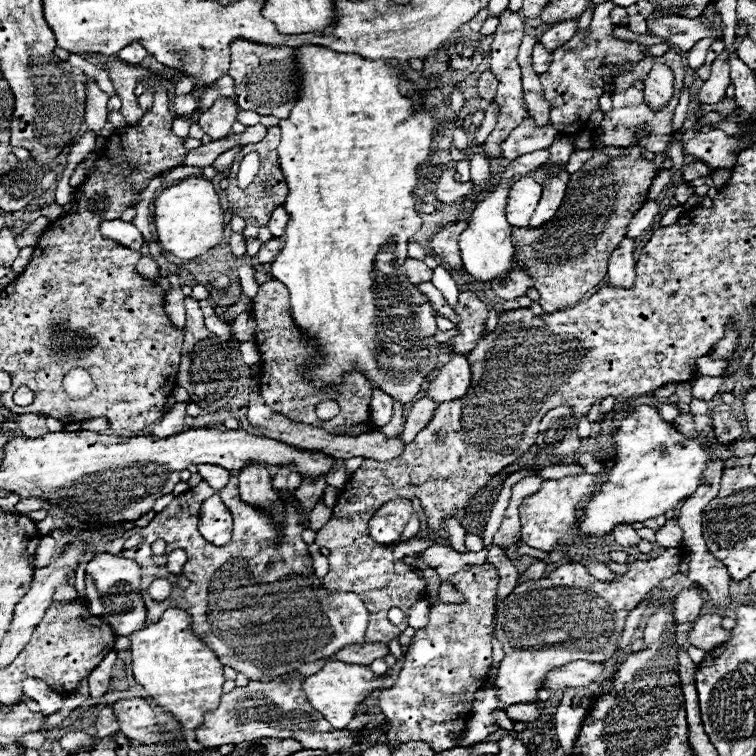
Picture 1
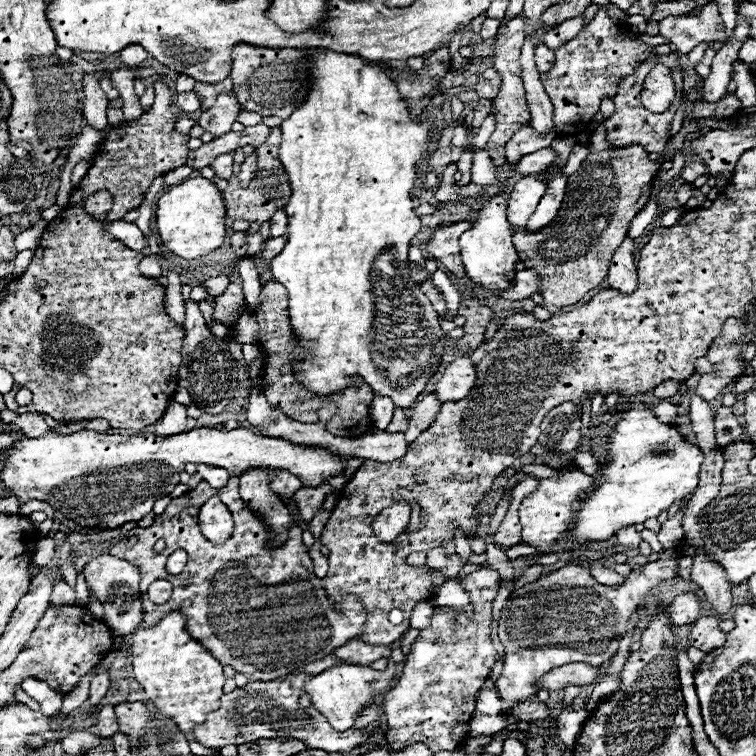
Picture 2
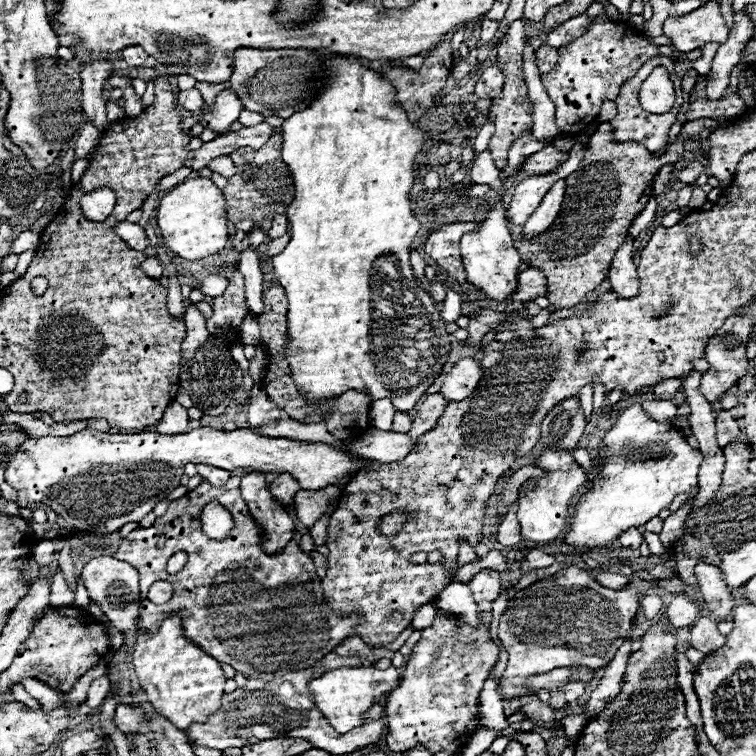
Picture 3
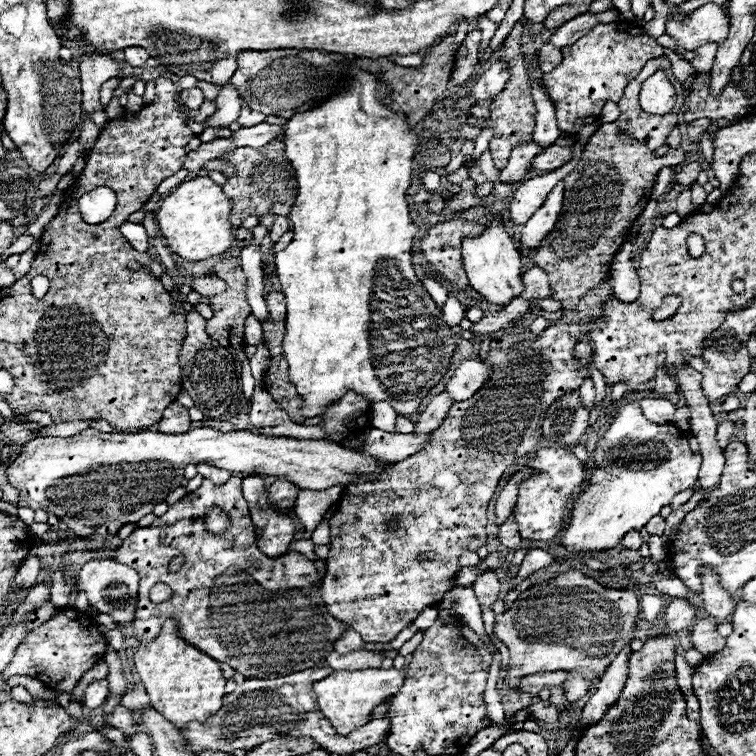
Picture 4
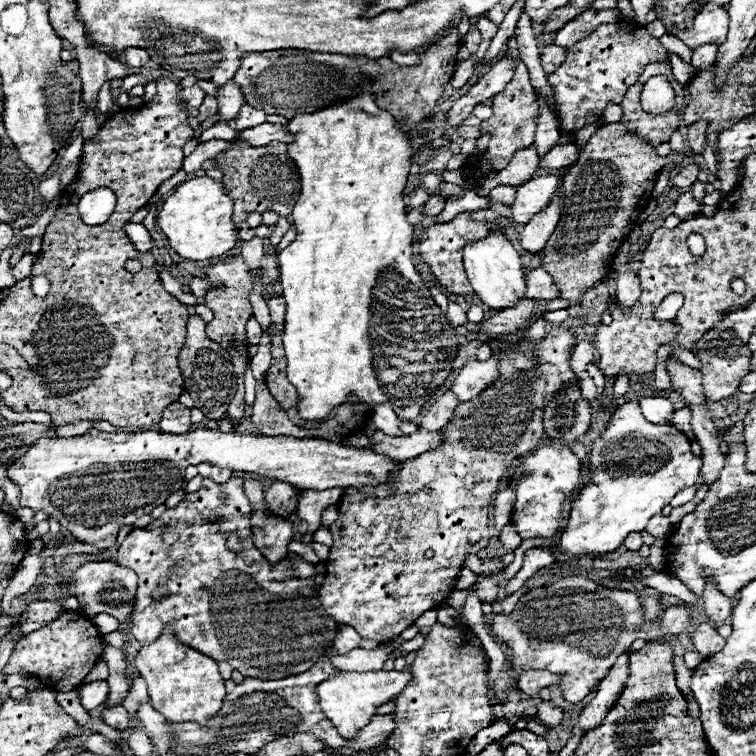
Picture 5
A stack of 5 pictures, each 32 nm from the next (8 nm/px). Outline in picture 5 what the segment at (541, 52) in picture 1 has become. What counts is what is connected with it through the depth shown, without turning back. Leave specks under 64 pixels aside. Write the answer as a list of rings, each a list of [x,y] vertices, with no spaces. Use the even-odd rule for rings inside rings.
[[[546,46],[544,52],[542,52],[542,64],[544,64],[544,70],[550,74],[554,68],[558,68],[558,64],[562,64],[562,60],[566,60],[566,48],[560,48],[560,46]]]

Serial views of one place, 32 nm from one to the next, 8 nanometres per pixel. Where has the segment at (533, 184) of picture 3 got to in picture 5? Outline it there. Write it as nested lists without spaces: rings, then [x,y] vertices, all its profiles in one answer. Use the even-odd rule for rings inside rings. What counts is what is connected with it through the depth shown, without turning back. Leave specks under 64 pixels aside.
[[[546,174],[546,176],[534,176],[530,182],[518,186],[516,202],[512,204],[512,218],[518,224],[528,224],[534,214],[548,208],[552,202],[552,196],[558,188],[558,176]]]

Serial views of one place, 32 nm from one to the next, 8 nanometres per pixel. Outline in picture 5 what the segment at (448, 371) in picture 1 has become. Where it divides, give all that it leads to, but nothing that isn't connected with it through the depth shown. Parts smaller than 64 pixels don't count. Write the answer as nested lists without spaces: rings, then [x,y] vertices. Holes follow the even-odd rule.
[[[492,354],[486,362],[472,360],[460,370],[458,378],[452,382],[452,392],[462,402],[472,400],[482,390],[492,386],[498,380],[498,376],[500,376],[500,360],[496,358],[496,354]]]

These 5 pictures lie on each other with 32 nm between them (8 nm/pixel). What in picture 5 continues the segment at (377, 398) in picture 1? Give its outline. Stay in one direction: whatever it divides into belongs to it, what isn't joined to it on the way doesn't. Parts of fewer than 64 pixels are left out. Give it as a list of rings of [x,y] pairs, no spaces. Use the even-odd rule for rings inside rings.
[[[388,404],[376,406],[376,410],[372,412],[372,422],[376,424],[376,428],[380,432],[384,432],[388,436],[404,436],[404,432],[400,430],[400,420]]]

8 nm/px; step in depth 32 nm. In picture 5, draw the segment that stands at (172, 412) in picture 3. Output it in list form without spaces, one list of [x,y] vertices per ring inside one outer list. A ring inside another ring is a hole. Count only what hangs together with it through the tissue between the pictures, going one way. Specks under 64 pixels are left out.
[[[180,402],[170,404],[164,410],[164,416],[160,420],[160,430],[168,432],[168,434],[184,434],[190,430],[190,408],[182,406]]]

